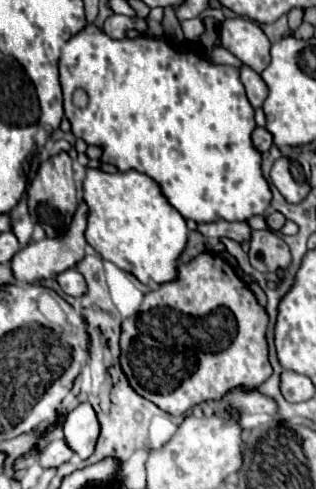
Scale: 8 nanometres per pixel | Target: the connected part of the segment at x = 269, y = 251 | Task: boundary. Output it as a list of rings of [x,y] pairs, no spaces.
[[[253,231],[249,259],[257,271],[273,273],[277,269],[287,269],[291,265],[291,251],[289,245],[285,245],[285,241],[277,233]]]

